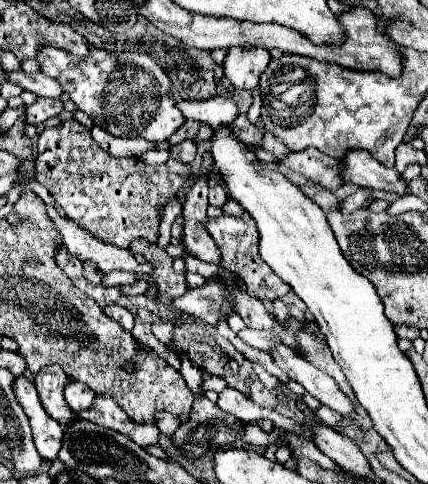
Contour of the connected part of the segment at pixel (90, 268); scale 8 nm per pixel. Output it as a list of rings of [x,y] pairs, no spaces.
[[[84,261],[84,277],[94,283],[94,285],[102,285],[102,277],[104,273],[98,269],[98,265],[94,261]]]

